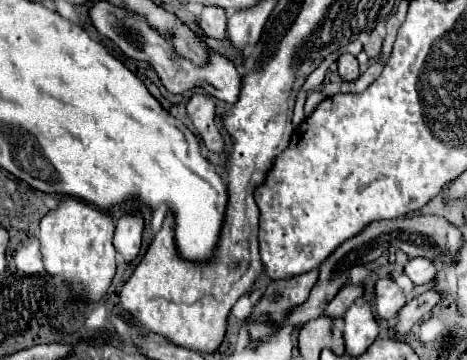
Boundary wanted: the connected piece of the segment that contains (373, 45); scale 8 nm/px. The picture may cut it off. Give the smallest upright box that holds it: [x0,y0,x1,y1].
[363,32,383,60]

